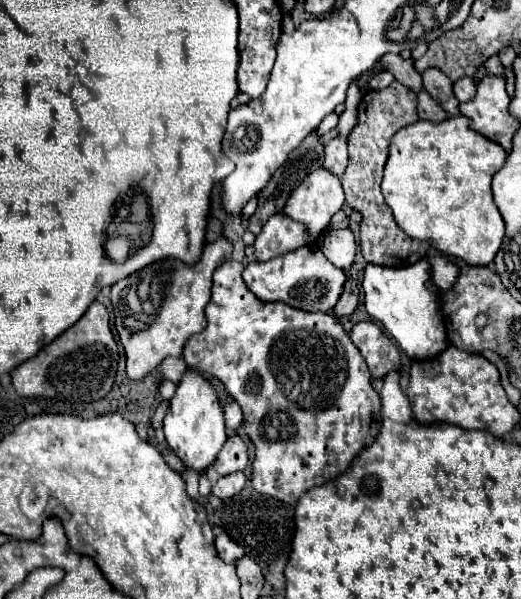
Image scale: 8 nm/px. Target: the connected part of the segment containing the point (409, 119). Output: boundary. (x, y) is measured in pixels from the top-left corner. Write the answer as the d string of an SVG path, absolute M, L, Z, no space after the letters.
M392 81L386 89L368 91L360 105L358 105L358 123L352 129L348 137L348 155L350 163L340 179L346 203L360 211L362 223L360 223L360 249L368 263L374 265L386 265L386 267L406 267L416 263L418 259L424 259L428 253L428 243L406 237L404 231L396 225L390 207L386 205L382 193L380 193L380 181L384 173L384 165L388 161L388 149L390 139L394 133L398 133L402 127L412 125L418 121L416 111L416 93L404 87L398 81Z

